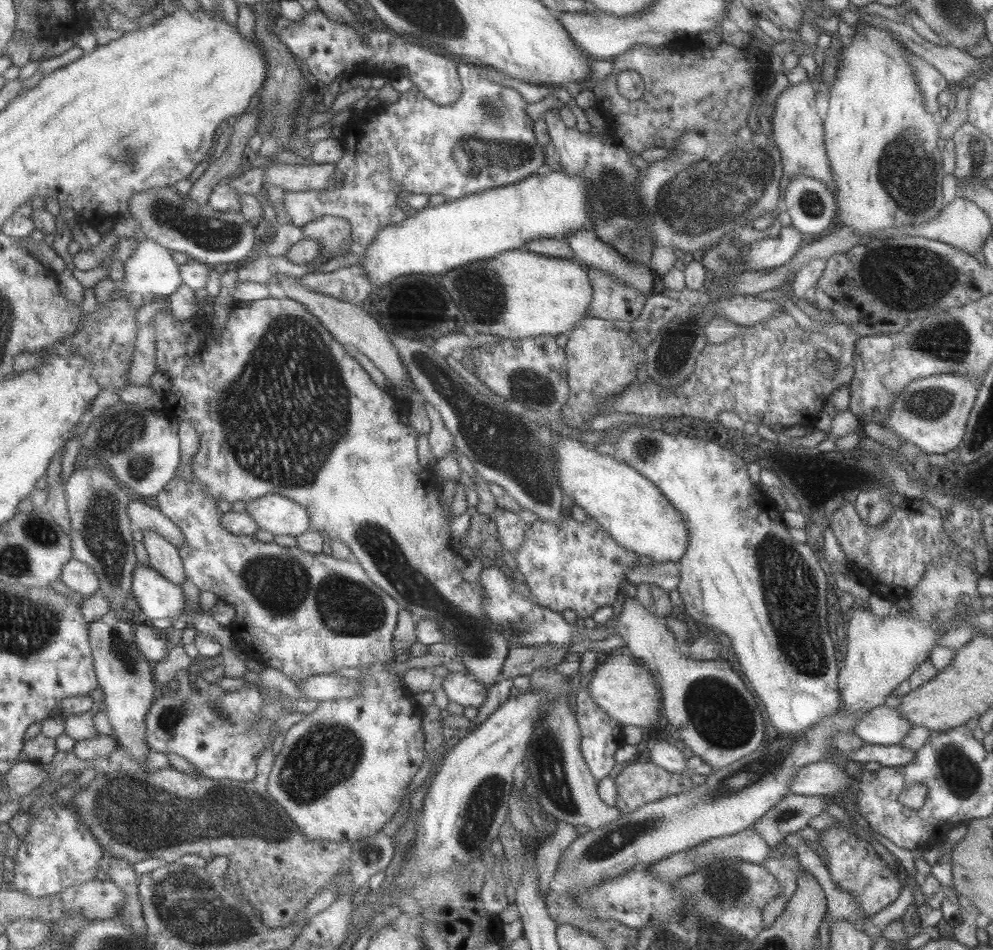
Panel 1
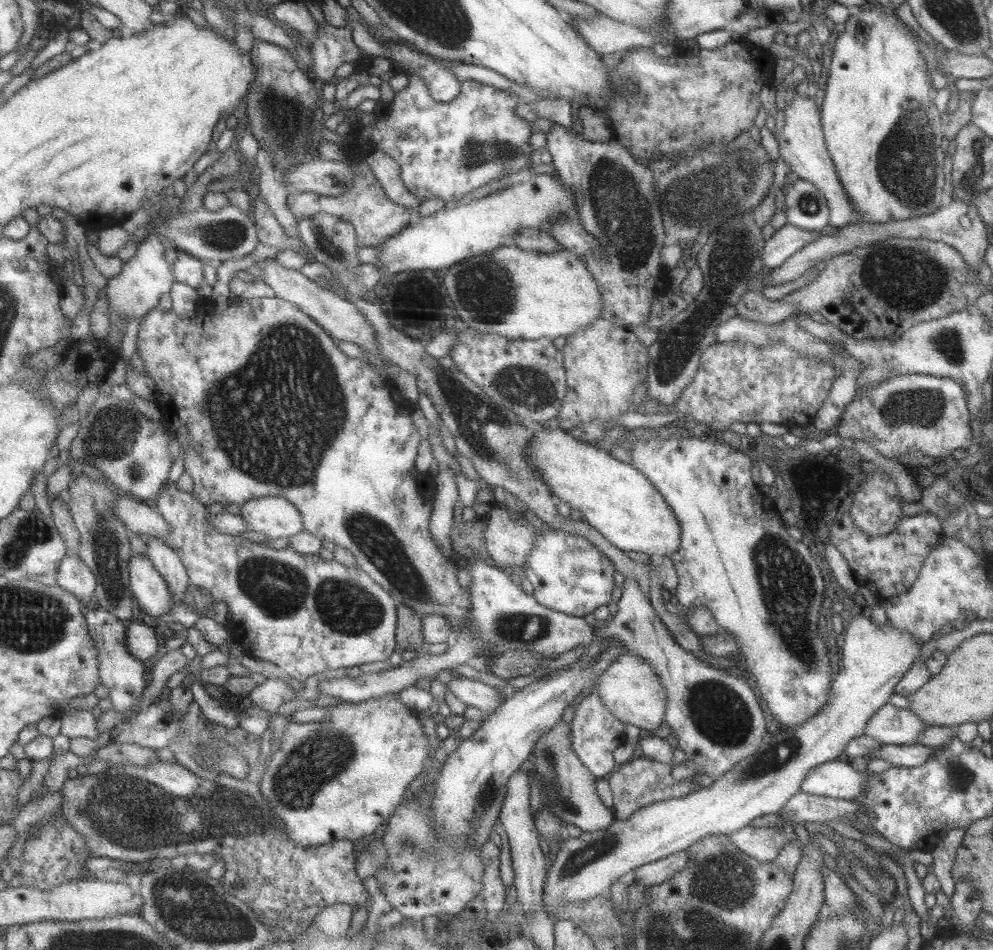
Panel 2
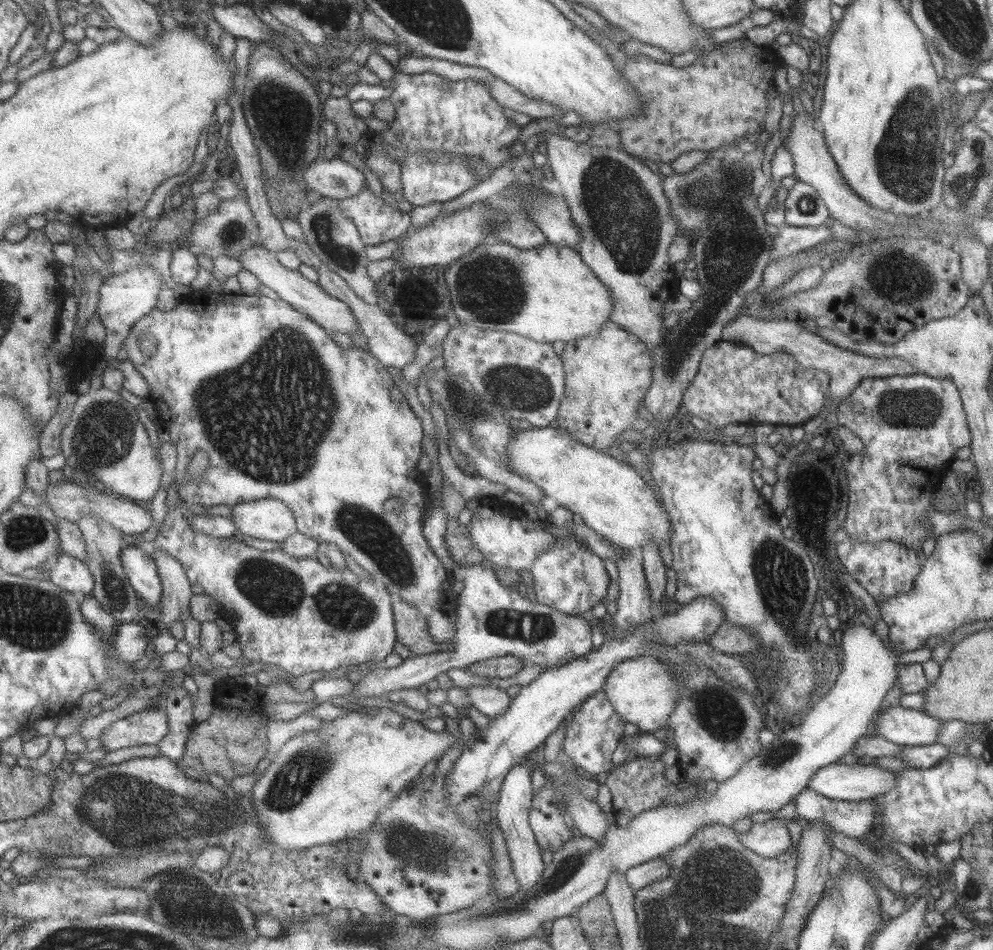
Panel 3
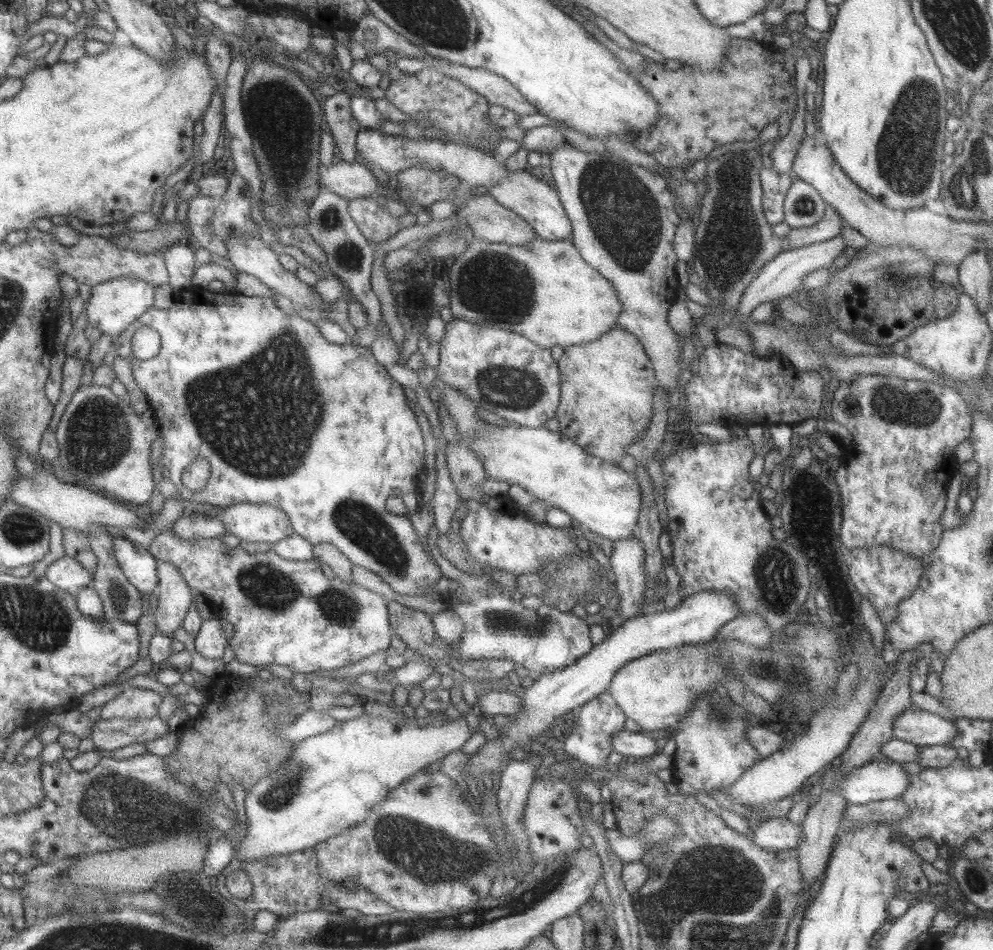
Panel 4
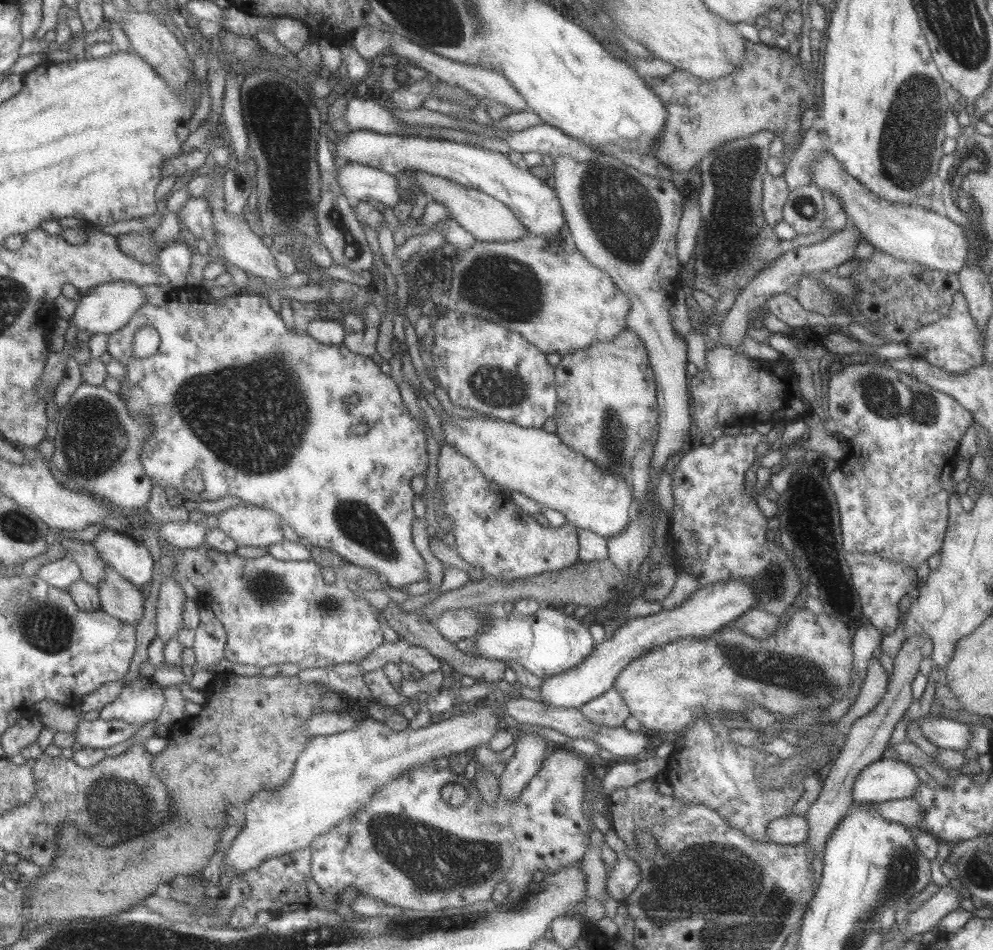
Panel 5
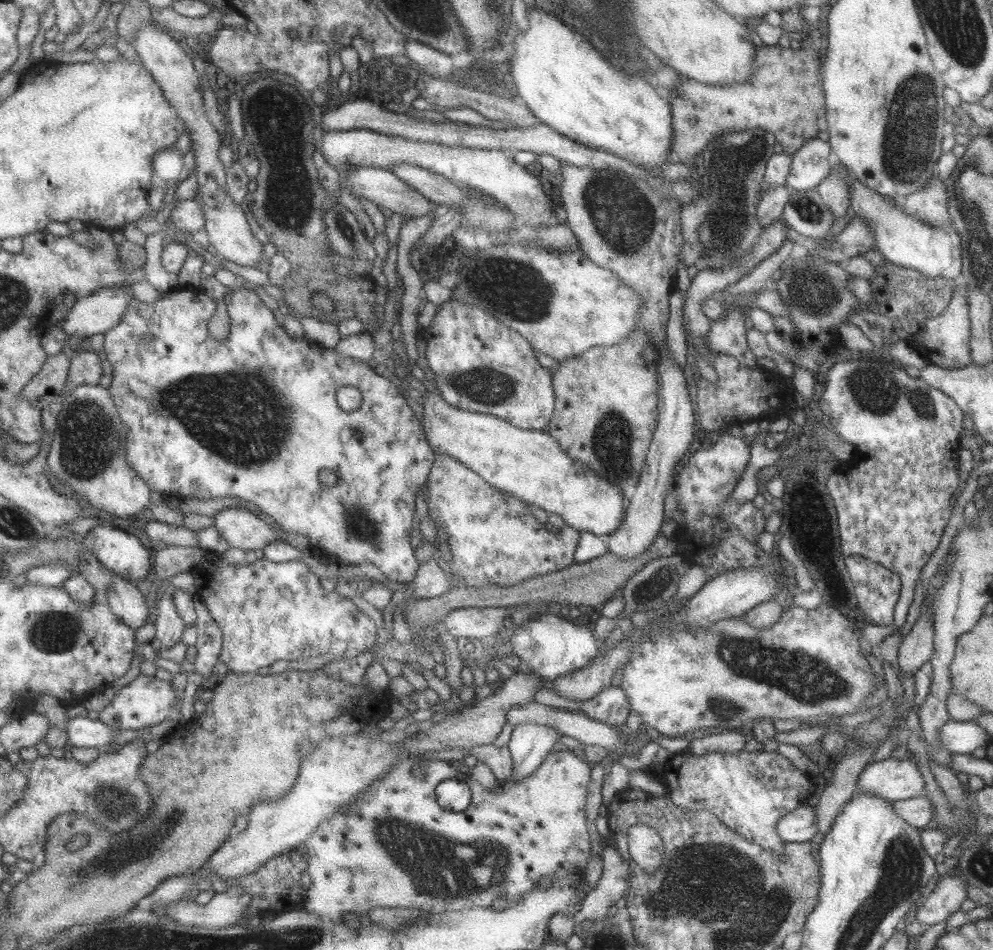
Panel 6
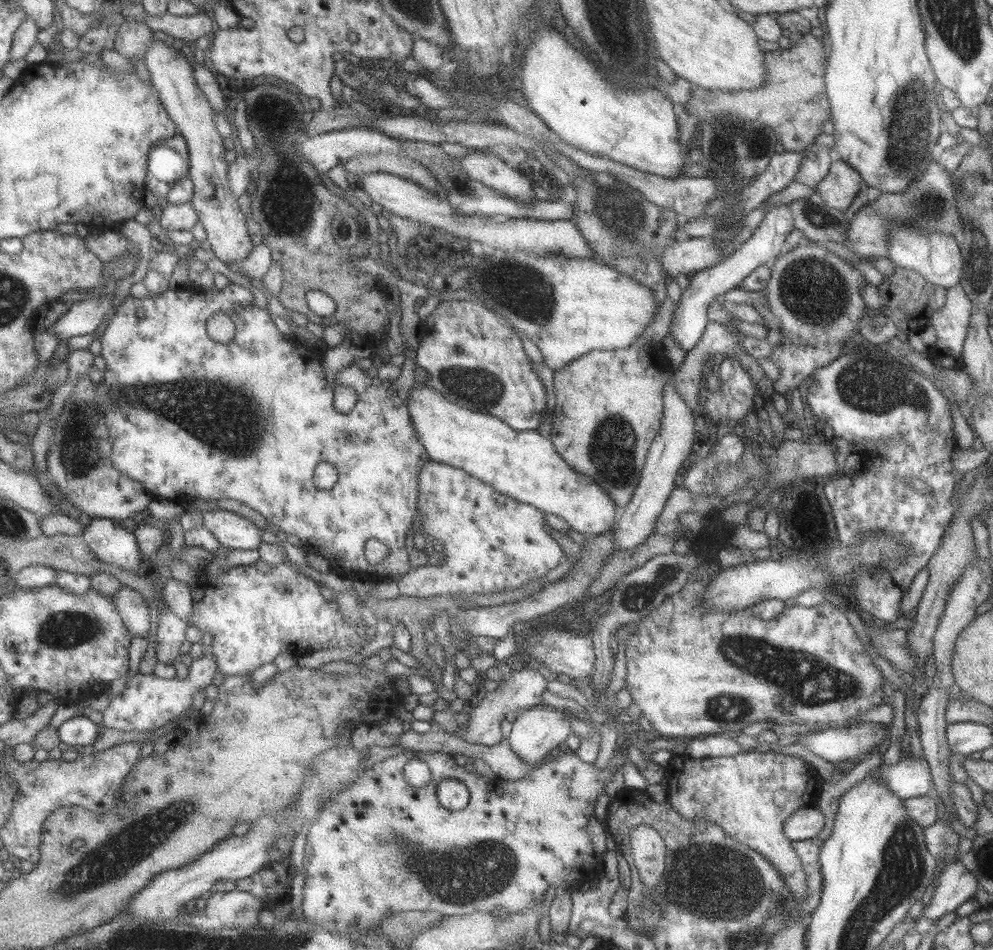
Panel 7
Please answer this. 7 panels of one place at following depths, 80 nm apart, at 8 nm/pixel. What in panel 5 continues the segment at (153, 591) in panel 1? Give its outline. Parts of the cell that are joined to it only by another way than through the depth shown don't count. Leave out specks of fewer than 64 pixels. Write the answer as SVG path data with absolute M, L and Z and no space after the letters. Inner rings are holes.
M104 528L92 542L101 558L133 584L143 590L155 576L155 558L144 543L135 540L128 532Z

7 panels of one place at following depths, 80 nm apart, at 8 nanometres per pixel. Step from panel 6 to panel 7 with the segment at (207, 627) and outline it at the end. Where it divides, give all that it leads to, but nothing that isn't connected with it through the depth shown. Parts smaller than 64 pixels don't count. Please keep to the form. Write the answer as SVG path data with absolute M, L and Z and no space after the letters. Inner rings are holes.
M205 632L201 643L208 646L208 653L203 658L192 661L185 679L175 677L169 680L160 677L155 672L137 673L129 680L126 689L112 698L109 708L103 713L102 724L107 728L124 730L125 732L147 732L147 730L155 730L165 726L169 720L191 708L195 698L202 696L203 692L207 690L207 686L213 685L218 669L217 659L212 652L214 634Z

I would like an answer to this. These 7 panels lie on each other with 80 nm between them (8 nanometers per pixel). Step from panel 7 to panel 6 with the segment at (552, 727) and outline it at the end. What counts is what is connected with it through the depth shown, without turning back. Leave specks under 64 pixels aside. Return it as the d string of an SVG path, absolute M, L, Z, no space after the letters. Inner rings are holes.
M516 724L506 744L512 758L512 775L507 782L511 784L531 774L552 750L559 747L561 735L548 724Z

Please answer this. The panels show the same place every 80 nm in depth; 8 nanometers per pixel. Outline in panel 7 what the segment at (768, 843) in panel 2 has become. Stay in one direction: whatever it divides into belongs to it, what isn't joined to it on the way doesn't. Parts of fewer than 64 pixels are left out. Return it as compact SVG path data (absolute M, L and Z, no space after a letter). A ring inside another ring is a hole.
M814 804L805 805L795 810L787 817L783 825L783 832L792 841L805 840L817 837L817 833L823 828L823 814Z

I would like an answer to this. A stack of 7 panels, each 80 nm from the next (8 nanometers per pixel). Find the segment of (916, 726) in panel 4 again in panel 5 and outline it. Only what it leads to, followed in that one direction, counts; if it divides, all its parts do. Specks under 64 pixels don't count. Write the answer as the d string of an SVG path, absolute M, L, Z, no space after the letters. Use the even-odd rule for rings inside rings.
M930 714L919 717L917 721L921 727L921 734L939 749L956 750L960 753L967 750L971 738L969 725Z

